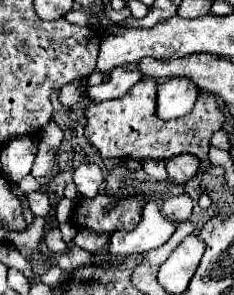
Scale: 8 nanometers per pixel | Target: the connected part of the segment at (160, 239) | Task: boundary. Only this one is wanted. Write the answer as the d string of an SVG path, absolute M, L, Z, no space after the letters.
M148 201L142 207L142 221L132 231L116 231L110 239L110 259L100 263L102 267L118 265L130 253L144 253L164 245L172 233L176 231L176 223L168 221L154 201Z

